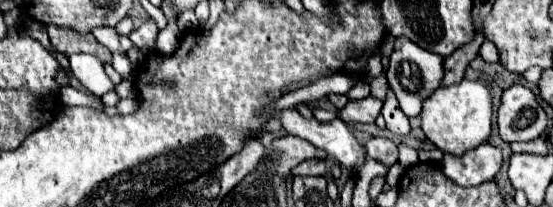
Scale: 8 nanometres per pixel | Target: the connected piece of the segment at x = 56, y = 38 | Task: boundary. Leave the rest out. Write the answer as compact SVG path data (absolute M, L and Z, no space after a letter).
M50 24L48 36L56 52L62 52L66 56L74 52L86 52L86 54L94 54L96 58L100 58L104 66L112 64L112 54L108 54L108 48L104 48L92 34L78 34L74 30L64 30L64 28Z

